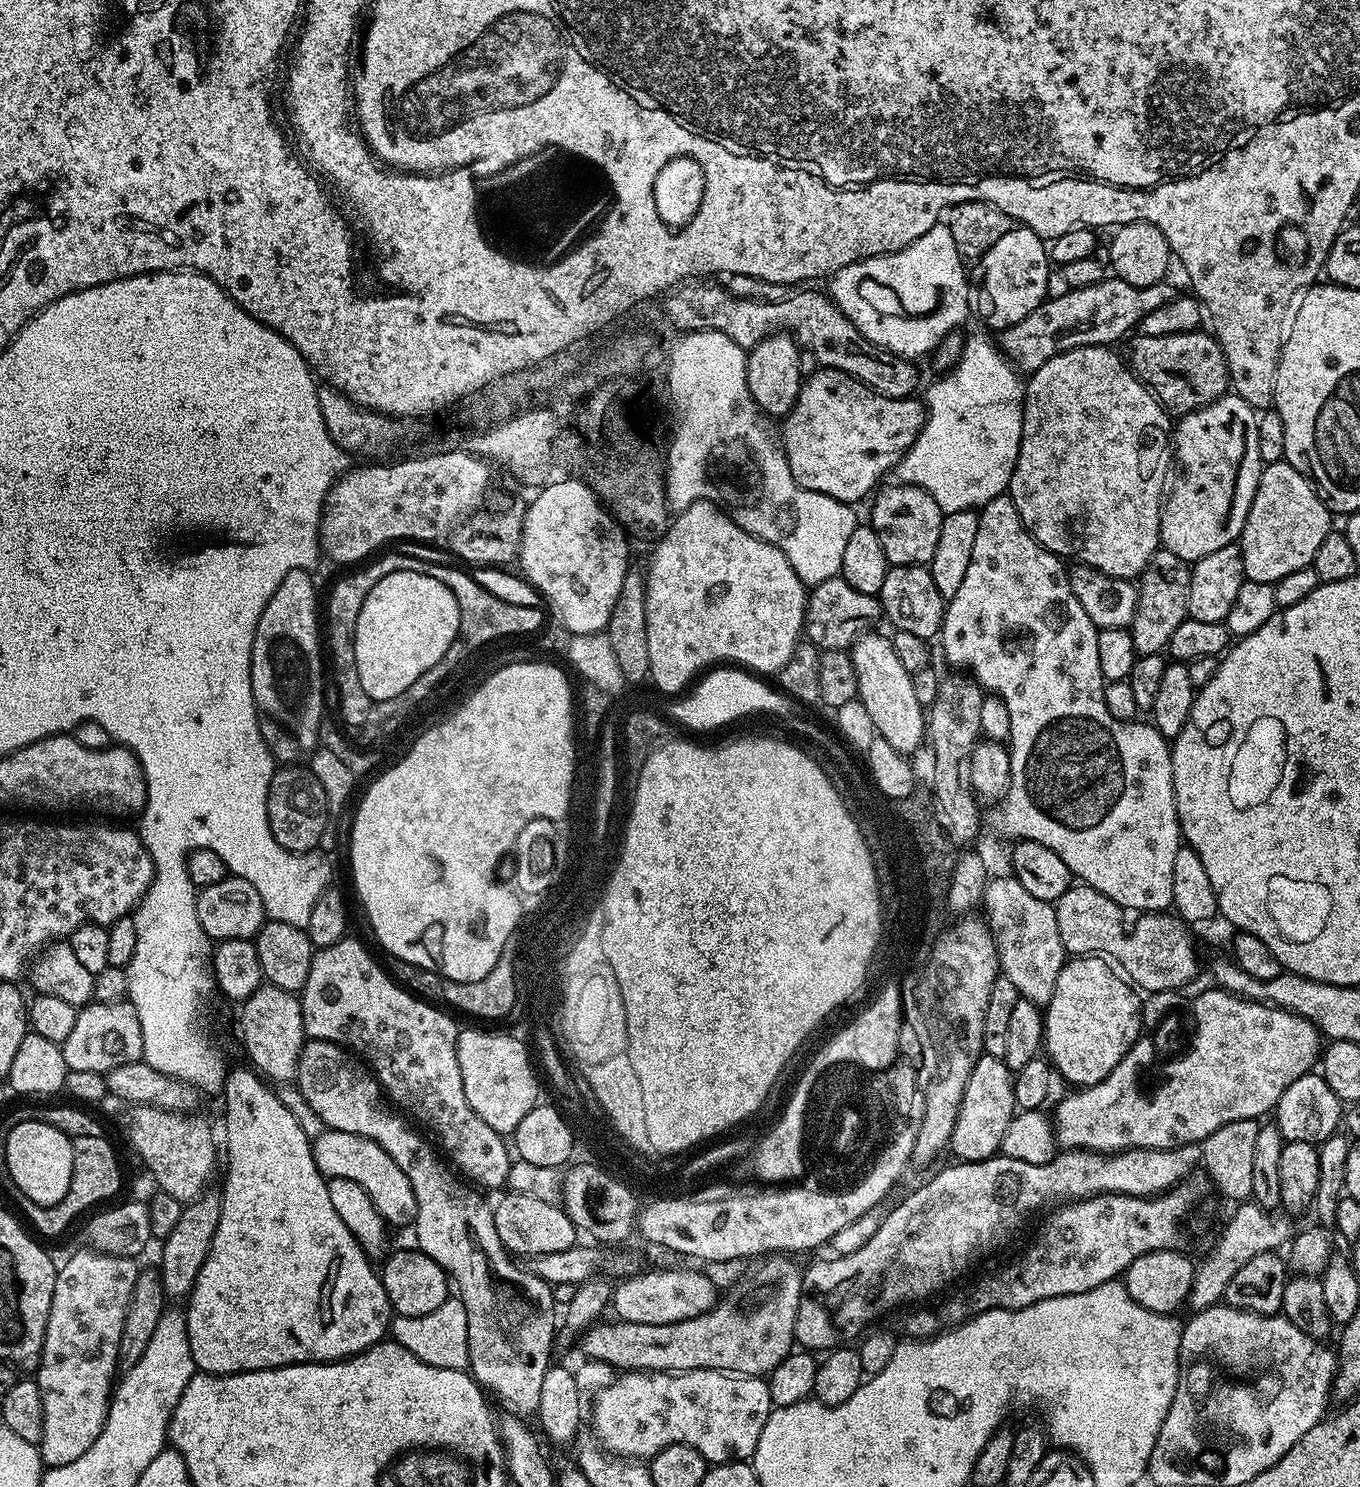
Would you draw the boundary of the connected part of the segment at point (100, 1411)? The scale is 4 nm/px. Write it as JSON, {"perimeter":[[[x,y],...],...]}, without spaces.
{"perimeter":[[[89,1248],[74,1253],[65,1264],[59,1265],[54,1282],[54,1298],[50,1302],[50,1318],[46,1322],[44,1345],[34,1372],[35,1382],[42,1394],[44,1411],[44,1433],[38,1452],[43,1463],[45,1460],[48,1466],[65,1464],[81,1456],[104,1428],[113,1385],[112,1374],[114,1370],[117,1371],[120,1358],[119,1344],[123,1326],[130,1316],[128,1303],[137,1291],[138,1268],[135,1259]]]}

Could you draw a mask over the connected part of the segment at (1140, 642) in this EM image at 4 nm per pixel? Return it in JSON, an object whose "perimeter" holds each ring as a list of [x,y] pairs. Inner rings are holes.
{"perimeter":[[[1158,550],[1138,577],[1138,606],[1130,629],[1134,646],[1140,654],[1160,654],[1170,642],[1170,634],[1178,630],[1182,621],[1189,619],[1188,599],[1192,569],[1189,561],[1178,558],[1178,554]]]}

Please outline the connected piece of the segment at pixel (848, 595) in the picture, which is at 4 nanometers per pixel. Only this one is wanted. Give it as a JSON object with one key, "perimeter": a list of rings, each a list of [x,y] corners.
{"perimeter":[[[840,576],[815,585],[806,600],[806,636],[821,650],[838,648],[851,649],[876,619],[881,619],[882,609],[879,599],[870,594],[854,590]]]}

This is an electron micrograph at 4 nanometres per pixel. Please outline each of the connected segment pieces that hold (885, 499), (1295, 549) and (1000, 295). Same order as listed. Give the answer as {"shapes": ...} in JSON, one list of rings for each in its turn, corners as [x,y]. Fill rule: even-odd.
{"shapes":[[[[896,482],[893,485],[893,488],[886,489],[873,502],[870,526],[878,534],[878,542],[882,542],[882,550],[889,565],[931,565],[934,550],[938,550],[938,538],[942,534],[942,522],[946,513],[926,490],[915,488],[913,484]]],[[[1286,462],[1260,469],[1258,490],[1238,541],[1247,579],[1275,585],[1276,581],[1311,565],[1322,538],[1333,527],[1333,513],[1324,505],[1307,476]]],[[[1014,226],[990,246],[988,258],[988,284],[979,281],[980,316],[992,328],[1013,328],[1022,318],[1044,303],[1048,292],[1049,253],[1045,241],[1034,230]]]]}

